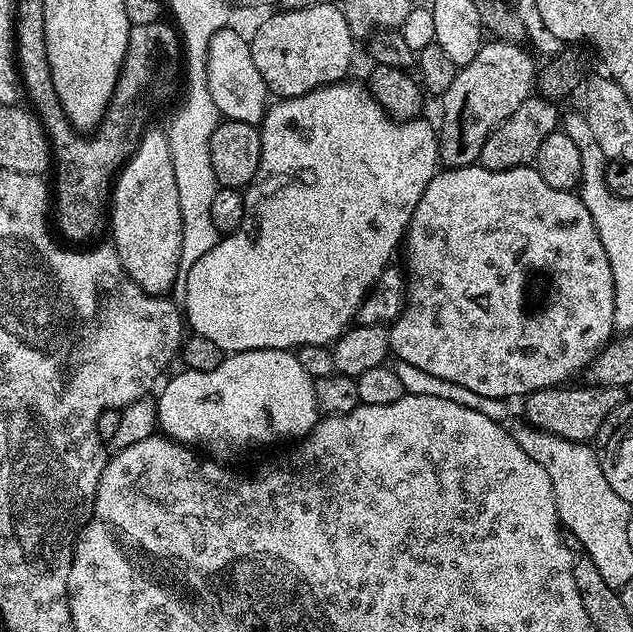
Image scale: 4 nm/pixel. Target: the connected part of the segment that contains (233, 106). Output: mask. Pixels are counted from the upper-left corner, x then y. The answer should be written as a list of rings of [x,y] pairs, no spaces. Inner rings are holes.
[[[233,28],[220,30],[215,36],[211,36],[211,44],[207,48],[207,88],[211,88],[211,100],[215,100],[215,108],[219,108],[222,119],[257,126],[264,118],[271,98],[269,89],[265,86],[263,76],[259,76],[259,68],[255,68],[249,42],[241,39]]]

